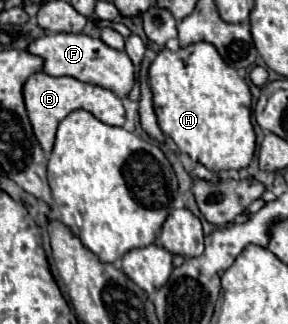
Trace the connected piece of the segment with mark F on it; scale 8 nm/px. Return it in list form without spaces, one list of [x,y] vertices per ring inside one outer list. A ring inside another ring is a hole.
[[[52,34],[34,40],[28,52],[44,58],[44,72],[50,76],[72,76],[88,84],[102,86],[112,90],[120,98],[128,98],[130,90],[134,88],[134,64],[126,52],[114,50],[106,46],[100,38],[92,38],[86,34]]]

